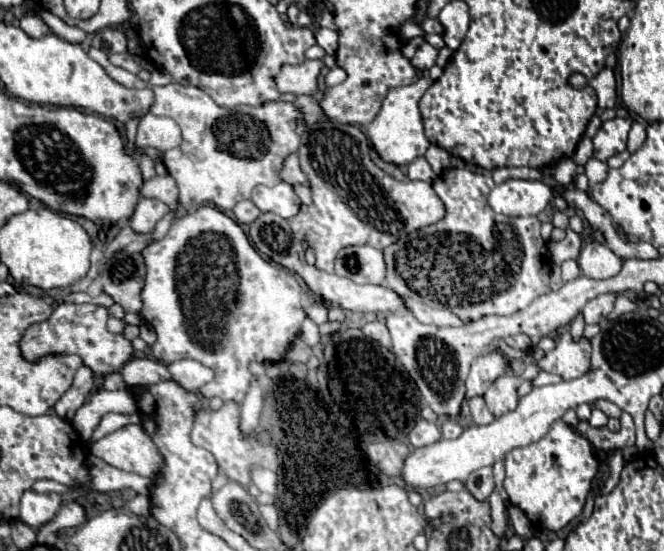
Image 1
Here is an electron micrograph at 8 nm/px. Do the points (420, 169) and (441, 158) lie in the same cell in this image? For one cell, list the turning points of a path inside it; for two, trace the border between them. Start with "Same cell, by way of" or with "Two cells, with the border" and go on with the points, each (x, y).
Two cells, with the border (425, 156), (425, 159), (429, 162), (429, 165), (431, 165), (436, 175)

